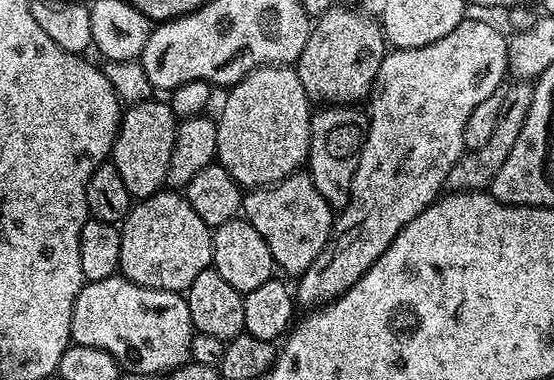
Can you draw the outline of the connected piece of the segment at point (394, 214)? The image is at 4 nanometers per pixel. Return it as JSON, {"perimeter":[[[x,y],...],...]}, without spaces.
{"perimeter":[[[471,18],[462,19],[456,26],[456,30],[452,30],[452,34],[444,34],[444,38],[436,38],[436,42],[432,42],[428,46],[420,46],[419,48],[396,48],[387,51],[385,58],[380,62],[378,76],[374,80],[374,87],[368,97],[368,105],[370,104],[370,108],[368,107],[368,123],[362,141],[362,149],[358,155],[356,174],[352,178],[350,196],[346,199],[346,204],[337,213],[330,234],[330,240],[324,246],[324,250],[318,255],[318,260],[312,262],[312,266],[308,266],[308,270],[297,277],[296,280],[296,284],[298,284],[298,292],[296,288],[296,300],[299,305],[302,306],[303,304],[306,310],[314,310],[319,306],[325,306],[329,304],[330,301],[336,299],[337,296],[344,295],[344,293],[374,265],[376,258],[380,258],[380,254],[384,254],[384,250],[388,250],[388,246],[394,241],[396,234],[400,234],[400,230],[404,230],[404,226],[408,226],[408,222],[412,222],[412,218],[419,216],[428,205],[433,204],[435,200],[439,199],[452,166],[461,158],[464,149],[467,147],[466,123],[469,122],[470,115],[472,115],[498,87],[500,87],[499,89],[503,87],[502,79],[507,79],[508,76],[506,66],[506,59],[508,58],[508,50],[506,49],[508,43],[507,37],[505,35],[502,37],[492,25],[485,24],[482,20],[470,19]]]}

